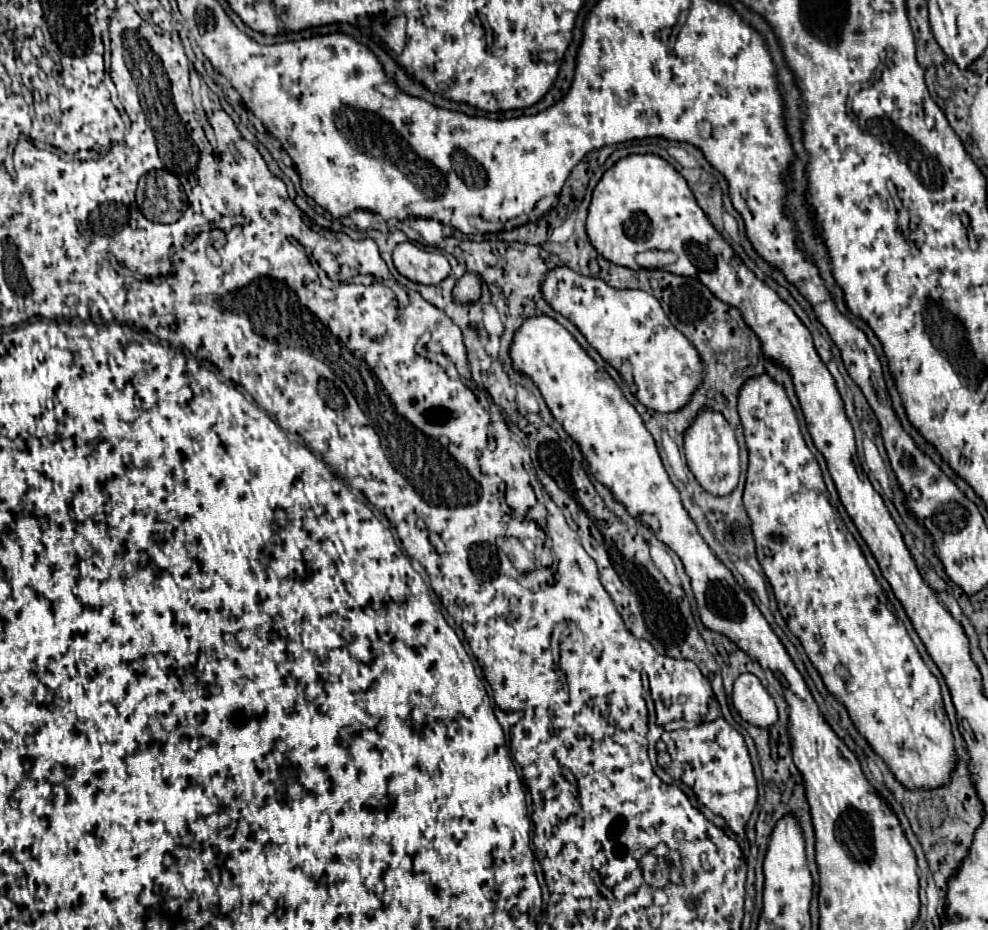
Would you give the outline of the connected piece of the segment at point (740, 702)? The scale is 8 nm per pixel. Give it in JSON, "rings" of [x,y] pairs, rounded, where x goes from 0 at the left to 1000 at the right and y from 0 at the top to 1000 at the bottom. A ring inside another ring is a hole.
{"rings":[[[753,724],[743,732],[741,756],[749,771],[765,782],[779,782],[787,775],[783,752],[761,724]]]}

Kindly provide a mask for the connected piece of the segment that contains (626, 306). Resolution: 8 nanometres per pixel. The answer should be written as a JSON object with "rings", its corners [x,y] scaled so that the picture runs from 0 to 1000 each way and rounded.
{"rings":[[[565,287],[555,294],[551,306],[549,306],[549,317],[551,322],[559,328],[561,334],[569,337],[575,341],[595,365],[595,369],[626,399],[632,401],[636,397],[636,410],[638,410],[638,420],[646,427],[650,435],[656,440],[662,440],[666,444],[680,444],[690,440],[692,435],[698,433],[698,427],[704,423],[706,414],[711,414],[711,401],[713,392],[706,382],[706,375],[678,347],[674,337],[670,334],[668,326],[664,319],[660,319],[654,313],[640,313],[640,311],[621,311],[615,309],[609,300],[601,298],[591,298],[581,294],[575,287]]]}

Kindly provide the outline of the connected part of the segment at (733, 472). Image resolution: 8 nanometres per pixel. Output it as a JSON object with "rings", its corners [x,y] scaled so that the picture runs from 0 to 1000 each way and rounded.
{"rings":[[[711,442],[692,468],[692,487],[696,487],[696,502],[706,519],[721,532],[737,532],[749,513],[747,476],[741,459],[725,442]]]}

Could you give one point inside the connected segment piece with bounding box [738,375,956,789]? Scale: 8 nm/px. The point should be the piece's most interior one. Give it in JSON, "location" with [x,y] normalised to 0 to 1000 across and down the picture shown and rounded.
{"location":[840,644]}

